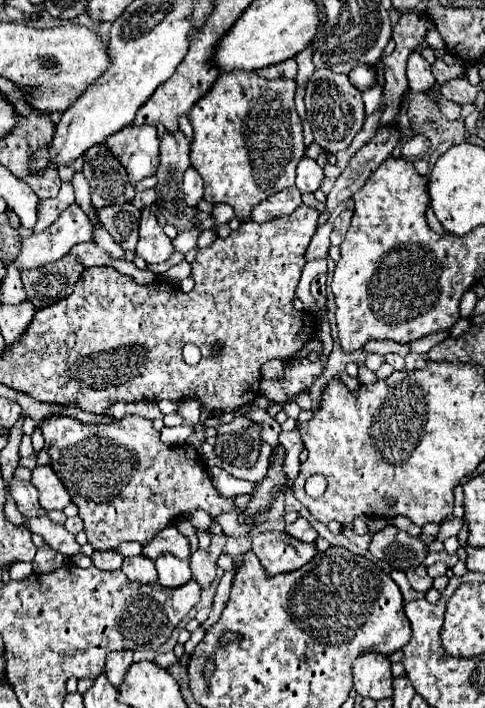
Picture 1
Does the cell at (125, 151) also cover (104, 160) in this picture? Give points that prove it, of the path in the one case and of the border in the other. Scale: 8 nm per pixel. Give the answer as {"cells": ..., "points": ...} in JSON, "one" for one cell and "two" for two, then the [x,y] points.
{"cells":"two","points":[[105,142],[109,150],[112,151],[128,172],[130,183],[134,186]]}

